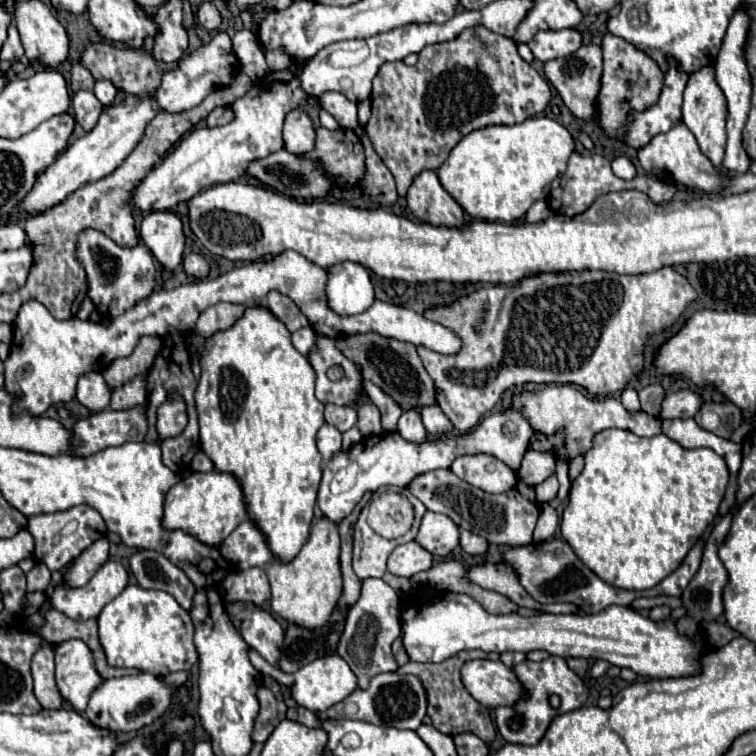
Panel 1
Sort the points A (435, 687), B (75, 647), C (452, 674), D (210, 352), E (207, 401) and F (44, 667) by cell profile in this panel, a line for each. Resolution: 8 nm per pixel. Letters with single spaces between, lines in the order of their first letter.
A C
B
D E
F

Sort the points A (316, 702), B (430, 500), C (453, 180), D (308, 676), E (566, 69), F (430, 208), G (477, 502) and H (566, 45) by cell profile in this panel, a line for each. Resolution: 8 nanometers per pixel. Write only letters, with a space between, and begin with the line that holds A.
A D
B G
C
E
F
H

